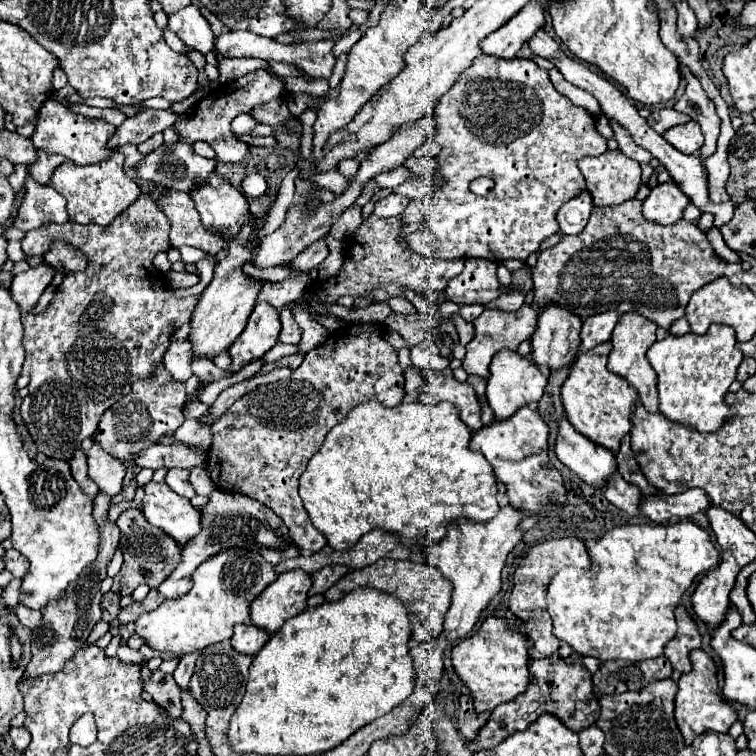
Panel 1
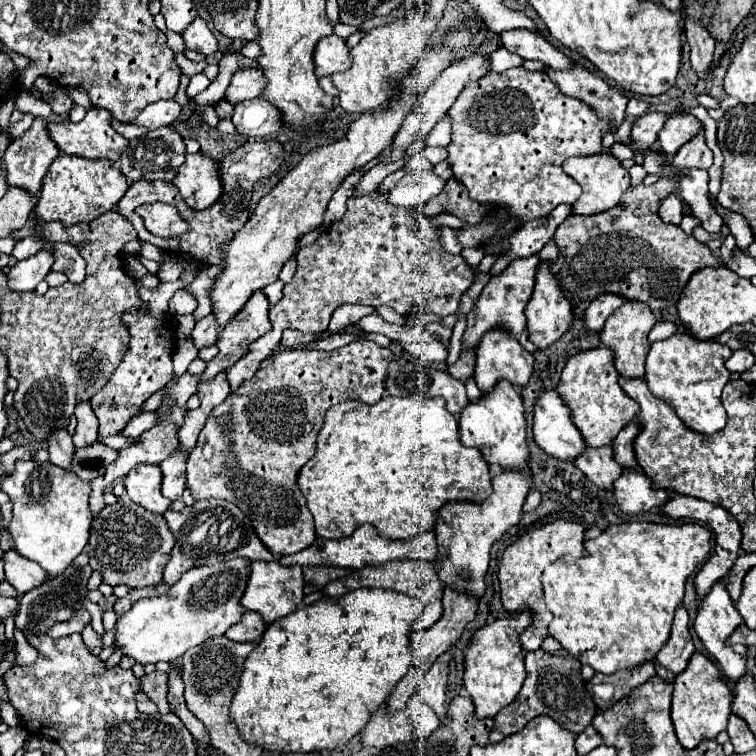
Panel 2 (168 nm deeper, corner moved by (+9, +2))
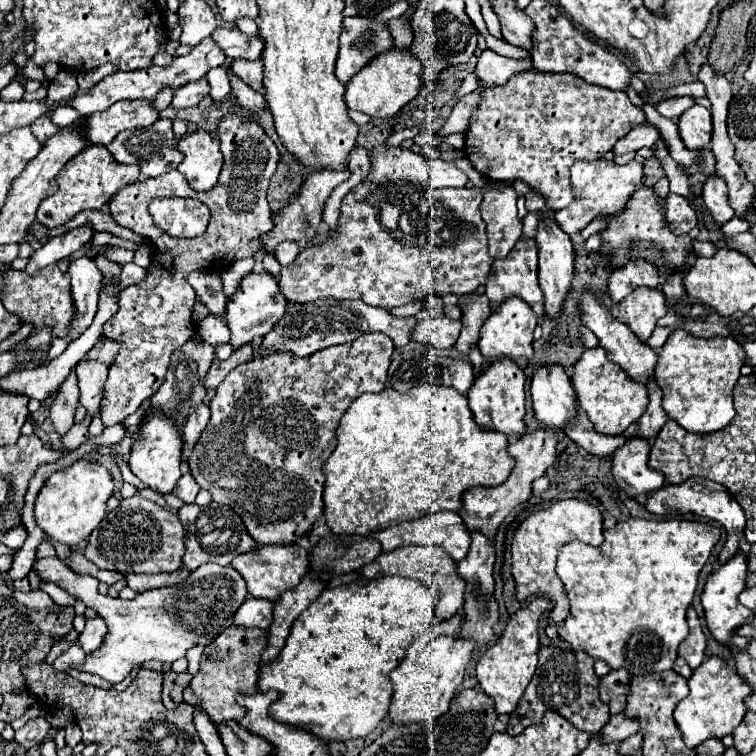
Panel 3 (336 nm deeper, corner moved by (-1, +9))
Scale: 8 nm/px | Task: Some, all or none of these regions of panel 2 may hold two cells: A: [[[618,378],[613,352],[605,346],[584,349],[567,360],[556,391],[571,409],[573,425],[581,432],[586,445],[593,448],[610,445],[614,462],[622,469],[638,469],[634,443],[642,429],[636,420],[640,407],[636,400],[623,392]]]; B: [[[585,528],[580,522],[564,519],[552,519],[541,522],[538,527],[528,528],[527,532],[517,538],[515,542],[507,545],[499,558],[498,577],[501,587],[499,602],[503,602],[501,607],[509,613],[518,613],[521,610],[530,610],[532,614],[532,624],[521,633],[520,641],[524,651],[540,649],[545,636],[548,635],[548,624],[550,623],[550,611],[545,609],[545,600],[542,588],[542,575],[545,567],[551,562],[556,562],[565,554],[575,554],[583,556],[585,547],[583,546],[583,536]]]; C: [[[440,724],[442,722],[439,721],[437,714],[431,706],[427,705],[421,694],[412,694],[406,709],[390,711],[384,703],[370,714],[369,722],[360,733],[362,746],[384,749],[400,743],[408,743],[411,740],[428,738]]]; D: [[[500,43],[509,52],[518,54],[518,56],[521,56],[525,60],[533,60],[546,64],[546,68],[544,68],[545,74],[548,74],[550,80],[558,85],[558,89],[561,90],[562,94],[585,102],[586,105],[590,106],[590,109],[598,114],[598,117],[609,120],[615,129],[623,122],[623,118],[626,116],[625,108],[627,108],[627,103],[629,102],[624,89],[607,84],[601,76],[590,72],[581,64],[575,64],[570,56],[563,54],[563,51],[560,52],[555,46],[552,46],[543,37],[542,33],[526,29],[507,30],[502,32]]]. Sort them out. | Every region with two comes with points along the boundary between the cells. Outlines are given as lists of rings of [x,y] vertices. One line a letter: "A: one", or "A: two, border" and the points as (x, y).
A: two, border (635, 419), (633, 418), (629, 421), (616, 434), (610, 445)
B: one
C: one
D: two, border (573, 62), (567, 69), (546, 67)

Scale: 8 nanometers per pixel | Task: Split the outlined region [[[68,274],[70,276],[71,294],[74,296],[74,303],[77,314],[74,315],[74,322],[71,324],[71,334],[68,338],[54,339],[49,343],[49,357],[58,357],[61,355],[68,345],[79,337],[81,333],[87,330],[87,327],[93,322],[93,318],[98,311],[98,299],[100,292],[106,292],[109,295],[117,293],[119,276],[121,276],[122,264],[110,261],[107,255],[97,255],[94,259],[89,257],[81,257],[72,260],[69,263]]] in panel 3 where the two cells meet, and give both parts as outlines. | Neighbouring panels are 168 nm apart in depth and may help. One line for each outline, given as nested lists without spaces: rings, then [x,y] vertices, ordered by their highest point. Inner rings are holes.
[[[107,255],[95,256],[94,263],[97,264],[102,276],[100,292],[115,295],[117,293],[119,276],[121,276],[122,264],[110,261]]]
[[[81,257],[69,263],[71,294],[77,314],[71,324],[71,334],[68,338],[54,339],[49,343],[49,357],[58,357],[68,345],[87,330],[98,311],[98,299],[102,276],[94,259]]]

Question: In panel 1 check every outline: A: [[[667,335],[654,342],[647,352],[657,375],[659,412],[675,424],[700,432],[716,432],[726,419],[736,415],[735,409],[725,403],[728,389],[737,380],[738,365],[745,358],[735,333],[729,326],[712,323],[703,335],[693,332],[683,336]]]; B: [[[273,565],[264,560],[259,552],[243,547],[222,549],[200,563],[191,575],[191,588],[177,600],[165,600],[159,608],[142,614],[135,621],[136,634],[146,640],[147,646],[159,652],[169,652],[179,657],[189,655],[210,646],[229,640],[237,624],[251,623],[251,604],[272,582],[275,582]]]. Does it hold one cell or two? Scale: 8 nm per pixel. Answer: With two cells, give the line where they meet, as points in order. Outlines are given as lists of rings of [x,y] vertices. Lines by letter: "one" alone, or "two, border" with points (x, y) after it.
A: one
B: one

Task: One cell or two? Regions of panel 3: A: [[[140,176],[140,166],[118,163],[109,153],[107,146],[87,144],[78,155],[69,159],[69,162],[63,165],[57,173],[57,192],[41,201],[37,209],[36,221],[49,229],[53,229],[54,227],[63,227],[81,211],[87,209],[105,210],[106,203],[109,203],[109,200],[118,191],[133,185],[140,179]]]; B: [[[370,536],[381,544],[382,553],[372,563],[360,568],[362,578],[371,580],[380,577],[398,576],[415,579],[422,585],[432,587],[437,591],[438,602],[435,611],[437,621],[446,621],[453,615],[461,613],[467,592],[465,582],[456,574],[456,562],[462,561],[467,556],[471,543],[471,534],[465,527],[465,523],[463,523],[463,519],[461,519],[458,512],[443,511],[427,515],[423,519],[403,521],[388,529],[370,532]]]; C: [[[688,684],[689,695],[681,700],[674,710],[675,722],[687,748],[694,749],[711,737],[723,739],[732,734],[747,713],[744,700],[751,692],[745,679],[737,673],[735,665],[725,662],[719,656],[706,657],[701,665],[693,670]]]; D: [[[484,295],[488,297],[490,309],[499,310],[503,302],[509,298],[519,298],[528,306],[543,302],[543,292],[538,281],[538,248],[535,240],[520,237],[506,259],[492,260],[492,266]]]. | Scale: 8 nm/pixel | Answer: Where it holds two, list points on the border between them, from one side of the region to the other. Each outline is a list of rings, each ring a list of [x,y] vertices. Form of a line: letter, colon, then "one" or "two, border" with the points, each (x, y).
A: one
B: two, border (382, 552), (410, 544), (435, 544), (440, 546), (455, 562)
C: one
D: one

